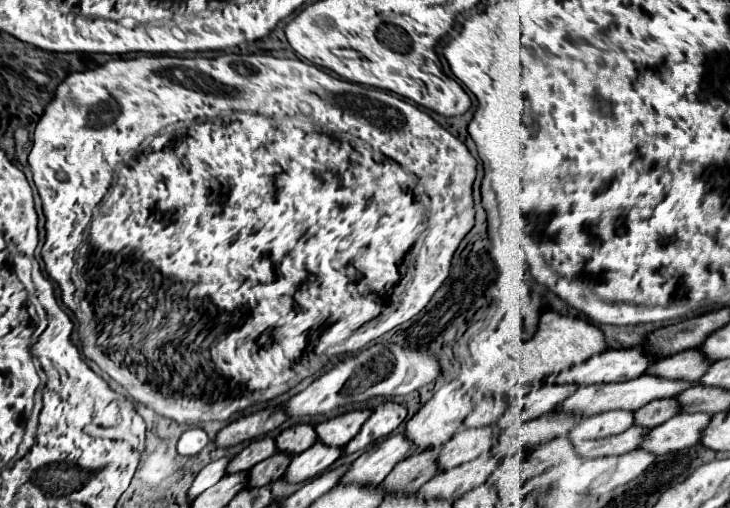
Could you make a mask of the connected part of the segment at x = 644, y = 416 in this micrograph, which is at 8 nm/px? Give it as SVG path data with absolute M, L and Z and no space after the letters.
M658 399L658 401L650 401L646 407L638 409L634 413L636 417L636 425L642 427L658 427L662 423L666 423L670 417L678 415L682 411L678 399Z

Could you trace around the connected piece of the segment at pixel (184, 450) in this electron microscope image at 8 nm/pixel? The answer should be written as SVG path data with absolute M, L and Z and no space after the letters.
M190 427L188 431L182 433L180 441L178 441L178 453L180 455L194 455L198 453L202 447L206 447L206 443L210 441L208 433L200 427Z

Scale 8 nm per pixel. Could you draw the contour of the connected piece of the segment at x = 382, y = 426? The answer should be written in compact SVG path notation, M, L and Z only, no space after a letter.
M386 401L376 407L372 417L362 425L358 435L346 445L346 455L364 449L366 445L374 443L380 437L390 435L404 419L406 419L406 407L396 401Z

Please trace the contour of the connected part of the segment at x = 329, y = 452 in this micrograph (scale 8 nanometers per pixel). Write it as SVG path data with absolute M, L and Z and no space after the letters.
M316 441L306 451L294 455L294 459L286 471L286 479L292 483L298 483L298 481L316 477L316 475L324 473L342 455L344 455L344 447L332 447L332 445L324 445L324 443Z

